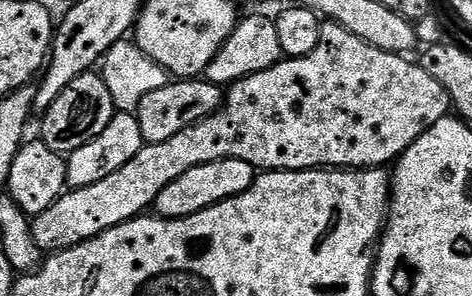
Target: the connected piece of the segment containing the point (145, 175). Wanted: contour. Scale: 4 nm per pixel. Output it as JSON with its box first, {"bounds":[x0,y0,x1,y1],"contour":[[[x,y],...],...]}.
{"bounds":[32,23,451,254],"contour":[[[332,23],[322,24],[319,47],[315,47],[315,51],[311,51],[311,55],[282,59],[267,71],[236,81],[235,84],[228,86],[221,108],[216,109],[207,119],[203,119],[199,123],[179,131],[179,135],[174,135],[172,139],[167,139],[167,143],[145,144],[139,151],[139,155],[135,155],[135,159],[131,159],[131,163],[119,167],[119,171],[115,171],[115,175],[107,175],[107,179],[103,179],[99,183],[91,183],[91,187],[69,189],[62,193],[54,205],[47,207],[47,211],[43,211],[38,217],[32,218],[35,243],[39,243],[39,247],[46,254],[58,253],[64,249],[75,247],[111,227],[130,221],[132,217],[142,216],[146,210],[153,206],[159,191],[163,191],[163,187],[167,187],[167,183],[175,183],[175,179],[179,179],[179,175],[183,175],[186,171],[191,171],[191,167],[199,167],[203,163],[211,163],[219,159],[243,159],[247,163],[251,163],[254,170],[257,171],[276,171],[278,169],[376,169],[388,166],[390,163],[396,162],[401,153],[407,151],[407,147],[411,147],[411,143],[415,143],[415,139],[419,139],[419,135],[423,135],[423,131],[435,127],[435,123],[439,123],[439,119],[443,119],[451,109],[447,91],[443,91],[443,87],[439,87],[439,83],[435,83],[435,79],[431,79],[431,75],[427,75],[427,71],[423,71],[420,64],[413,62],[412,65],[409,60],[408,56],[400,53],[388,53],[387,51],[379,51],[379,47],[371,47],[367,43],[363,43],[363,39],[351,35],[351,31],[347,31],[343,27]]]}

